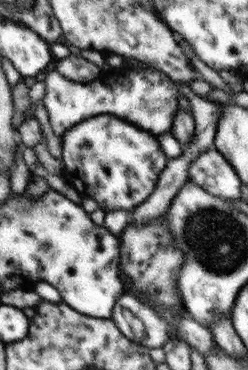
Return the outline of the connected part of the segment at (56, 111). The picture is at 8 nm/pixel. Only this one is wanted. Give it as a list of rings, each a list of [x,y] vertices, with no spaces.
[[[153,68],[130,69],[127,83],[123,84],[114,84],[110,79],[85,84],[67,79],[57,70],[49,71],[44,82],[45,96],[42,102],[47,109],[53,133],[61,140],[70,127],[101,114],[121,118],[154,136],[161,135],[172,131],[174,117],[180,109],[181,91],[168,76]]]

